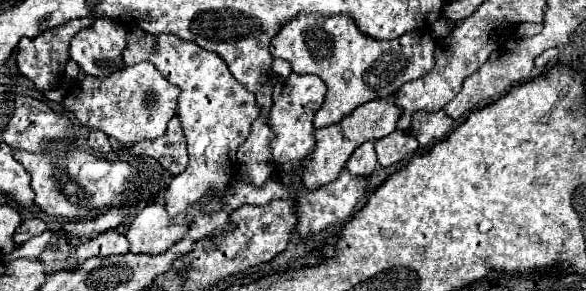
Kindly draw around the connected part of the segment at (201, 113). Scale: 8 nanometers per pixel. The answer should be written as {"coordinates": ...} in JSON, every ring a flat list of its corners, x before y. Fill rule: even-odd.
{"coordinates":[[133,26,127,30,127,46,121,58,125,66,133,66,143,60,153,62,155,68,181,90,177,116,187,136,189,166,183,174,175,176,165,190,163,200,169,218,183,214,187,224,191,224,199,212,221,210,223,202,219,202,219,194,227,190,235,176,235,152,239,144,247,140,251,122,259,116,255,96,231,76,227,64,217,54,195,46,195,42,183,42,173,34,155,36]]}

